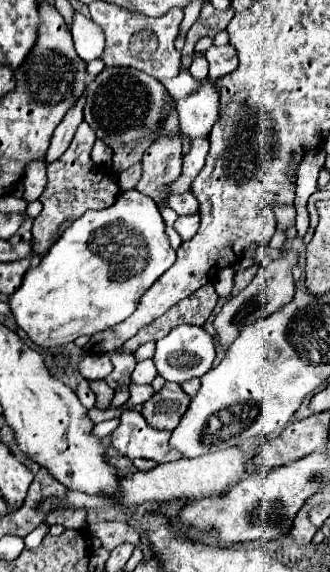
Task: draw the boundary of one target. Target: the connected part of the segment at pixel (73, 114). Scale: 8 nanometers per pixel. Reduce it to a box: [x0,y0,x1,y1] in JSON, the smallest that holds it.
[46,96,86,164]

